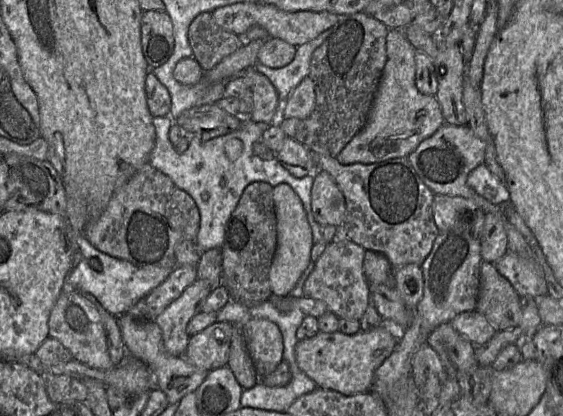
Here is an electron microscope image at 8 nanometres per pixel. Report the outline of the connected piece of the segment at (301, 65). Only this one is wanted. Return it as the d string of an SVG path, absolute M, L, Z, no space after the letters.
M331 28L322 32L315 39L298 46L294 60L282 68L270 68L261 63L254 65L254 68L267 76L274 85L281 104L285 103L291 92L305 77L308 77L312 54L330 35L330 30Z

